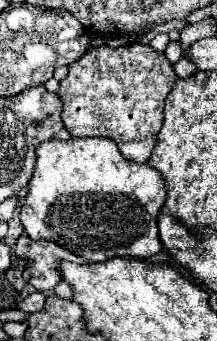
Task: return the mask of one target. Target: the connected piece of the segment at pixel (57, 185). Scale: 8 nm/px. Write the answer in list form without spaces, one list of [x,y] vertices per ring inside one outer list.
[[[50,139],[36,147],[36,167],[28,183],[28,195],[20,205],[20,223],[32,241],[52,241],[90,261],[112,257],[152,257],[162,249],[158,237],[158,213],[166,201],[166,185],[150,165],[126,161],[112,139]]]

